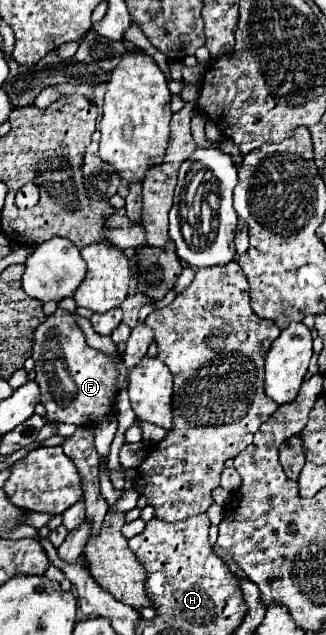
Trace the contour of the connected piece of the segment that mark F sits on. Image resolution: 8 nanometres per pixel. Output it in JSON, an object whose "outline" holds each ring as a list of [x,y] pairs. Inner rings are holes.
{"outline":[[[58,308],[46,318],[34,332],[34,354],[36,360],[36,384],[40,386],[40,402],[46,408],[48,422],[64,422],[76,426],[96,426],[108,414],[114,414],[114,402],[118,394],[118,370],[114,358],[88,346],[76,318]]]}

